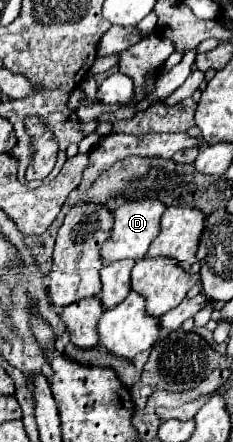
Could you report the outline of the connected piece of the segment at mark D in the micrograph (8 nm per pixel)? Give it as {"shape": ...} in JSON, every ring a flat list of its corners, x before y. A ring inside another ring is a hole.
{"shape":[[138,200,138,202,126,202,120,208,114,210,114,228,108,242,102,246,102,258,104,262,116,262,124,258,144,258,152,240,160,234,160,216,164,214,164,204,160,200]]}

